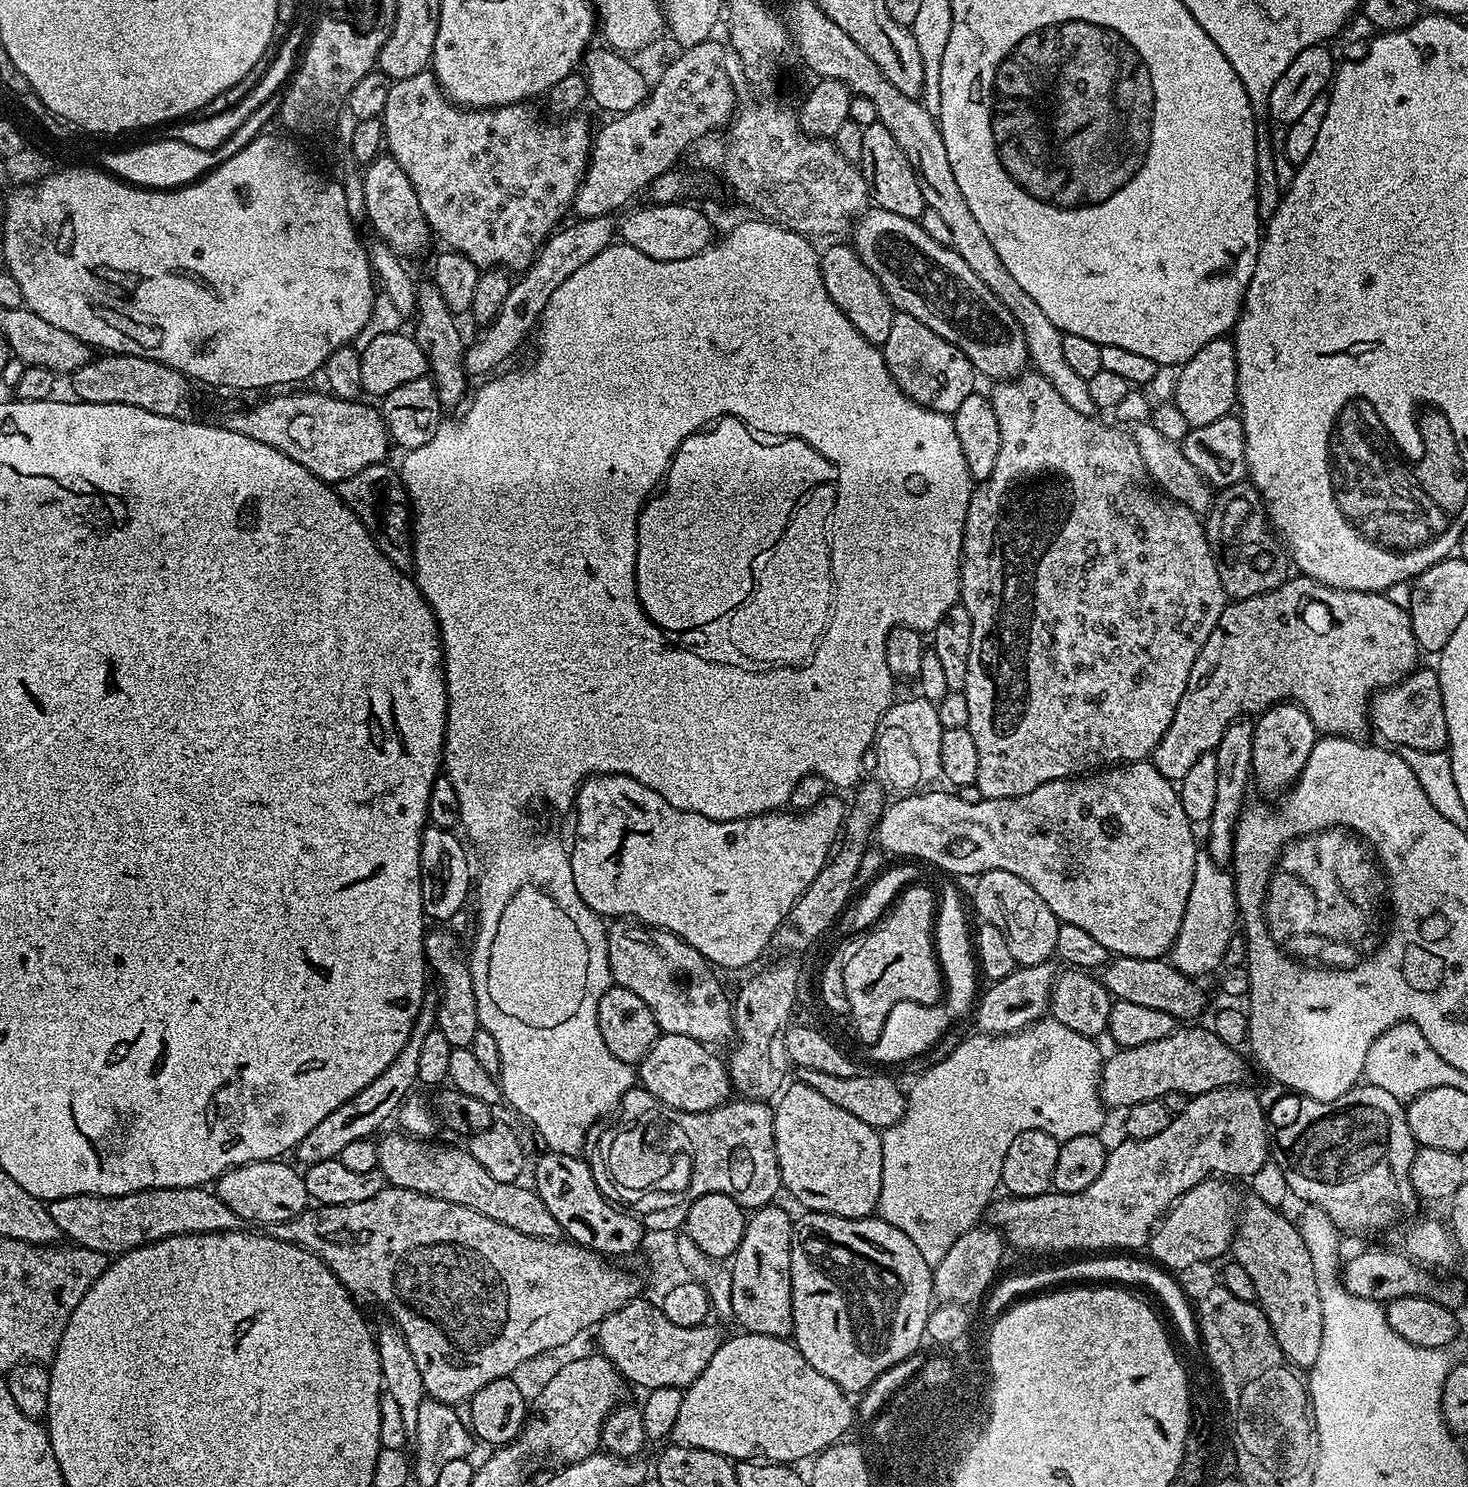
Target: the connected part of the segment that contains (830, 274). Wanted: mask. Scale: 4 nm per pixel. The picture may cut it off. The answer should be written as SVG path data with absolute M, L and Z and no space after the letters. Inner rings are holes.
M840 242L829 243L832 245L825 252L819 253L820 273L826 286L826 294L830 294L838 310L842 310L846 318L850 318L854 330L858 330L862 338L866 338L871 344L883 346L886 338L890 338L890 322L894 315L890 298L886 290L882 290L882 282L878 282L878 278L868 269L866 262L862 262L855 248L847 243L836 243Z

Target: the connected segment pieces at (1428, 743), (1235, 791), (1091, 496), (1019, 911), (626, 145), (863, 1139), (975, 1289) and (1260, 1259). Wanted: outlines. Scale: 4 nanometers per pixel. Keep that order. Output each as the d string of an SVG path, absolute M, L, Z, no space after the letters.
M1417 667L1404 679L1382 688L1370 701L1370 722L1374 732L1385 736L1387 743L1400 748L1414 750L1430 750L1438 752L1448 747L1448 727L1446 726L1446 710L1442 702L1440 689L1440 673L1435 667Z
M1241 718L1232 723L1232 725L1224 731L1222 734L1222 742L1218 742L1218 746L1216 747L1215 753L1216 761L1218 762L1218 775L1217 775L1217 787L1216 787L1216 797L1214 797L1214 814L1211 818L1206 821L1206 829L1208 828L1208 845L1206 845L1206 851L1208 853L1208 857L1212 860L1215 860L1217 864L1224 866L1233 859L1232 847L1234 846L1234 842L1236 841L1236 823L1240 820L1240 812L1244 807L1246 807L1246 800L1244 800L1244 795L1248 792L1248 784L1250 788L1250 781L1253 779L1252 774L1252 759L1254 758L1254 724L1251 719Z
M1025 370L1011 380L1001 380L993 388L996 389L990 392L990 399L994 406L994 415L998 418L998 430L1002 434L1002 446L998 446L998 462L994 466L990 478L983 481L973 491L970 498L970 506L966 514L966 526L964 527L962 556L960 558L959 598L959 603L970 614L970 622L972 623L970 666L966 670L966 686L963 692L966 694L966 707L970 710L970 722L967 730L970 738L974 738L974 747L978 749L978 778L975 784L981 790L985 800L1014 798L1022 794L1030 794L1030 790L1038 790L1038 786L1042 786L1051 780L1067 780L1077 774L1084 774L1089 770L1100 770L1105 766L1119 766L1134 760L1148 760L1158 746L1162 734L1166 734L1170 722L1174 722L1174 710L1178 710L1178 702L1182 702L1182 694L1188 685L1190 670L1194 666L1206 638L1210 638L1210 630L1214 630L1214 626L1218 626L1218 618L1222 614L1226 603L1218 556L1209 541L1201 517L1197 513L1191 512L1185 504L1177 504L1175 500L1169 500L1155 491L1152 491L1152 493L1140 488L1143 486L1144 480L1146 484L1146 469L1142 462L1142 454L1138 454L1138 446L1127 431L1119 432L1118 429L1103 424L1100 418L1096 416L1078 414L1078 410L1074 410L1074 406L1067 404L1058 395L1058 390L1054 390L1054 386L1050 386L1050 382L1046 382L1046 378L1042 378L1039 372L1035 370Z
M990 870L981 872L975 877L972 888L972 904L983 923L998 926L1002 930L1002 938L1006 938L1006 946L1010 946L1010 954L1014 954L1017 965L1034 966L1049 963L1056 956L1056 943L1061 923L1042 902L1038 890L1027 884L1018 874L1010 874L1010 870Z
M711 38L683 49L681 56L661 74L660 81L651 85L647 100L634 110L613 115L609 119L612 121L595 133L588 169L576 191L577 217L619 213L623 204L631 196L643 193L654 178L673 171L672 163L695 140L703 141L719 133L731 121L738 99L728 77L729 53L716 40Z
M795 1082L789 1083L779 1093L772 1121L780 1183L783 1191L789 1192L801 1204L801 1209L829 1212L832 1216L845 1216L851 1220L871 1217L877 1211L882 1190L882 1142L877 1129L866 1126L866 1122L842 1110L842 1106L834 1106L834 1102L818 1094L818 1090Z
M977 1226L962 1234L962 1238L950 1246L946 1258L942 1258L942 1262L938 1262L938 1266L932 1269L935 1299L965 1306L972 1306L975 1300L983 1301L997 1279L996 1271L1004 1260L1004 1248L1006 1249L1006 1241L1003 1235L992 1226Z
M1252 1200L1243 1205L1242 1219L1239 1221L1236 1234L1230 1249L1235 1263L1250 1274L1256 1291L1255 1303L1264 1311L1270 1322L1270 1330L1274 1330L1274 1338L1278 1346L1282 1346L1282 1354L1289 1364L1300 1370L1310 1370L1314 1362L1318 1362L1318 1350L1322 1346L1322 1302L1318 1298L1318 1282L1314 1262L1310 1258L1310 1250L1306 1246L1304 1236L1295 1223L1291 1224L1280 1212L1275 1212L1264 1200Z

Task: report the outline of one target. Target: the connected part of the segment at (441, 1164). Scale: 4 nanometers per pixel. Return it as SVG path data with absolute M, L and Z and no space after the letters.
M400 1130L395 1131L389 1136L381 1135L376 1145L380 1169L391 1187L414 1190L439 1200L454 1202L458 1206L470 1206L478 1210L478 1214L486 1214L486 1218L494 1218L494 1222L502 1222L502 1226L518 1230L518 1234L539 1240L554 1240L561 1235L554 1214L546 1210L546 1202L542 1202L535 1187L528 1185L527 1188L524 1182L498 1182L468 1153L467 1147L428 1144L432 1142Z

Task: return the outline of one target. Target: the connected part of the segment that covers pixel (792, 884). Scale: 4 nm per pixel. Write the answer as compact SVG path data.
M590 776L584 781L580 788L580 793L576 796L574 805L574 813L576 812L576 841L573 842L572 848L570 844L570 855L572 857L572 873L574 874L574 886L578 886L578 894L582 898L582 902L586 902L586 906L590 906L590 910L594 910L602 918L627 918L633 922L639 922L649 928L662 928L665 932L673 932L678 938L685 940L690 946L694 946L694 950L698 950L698 954L702 954L708 959L709 965L720 968L744 968L747 964L752 964L764 951L769 951L772 935L778 930L778 926L786 918L786 914L790 914L790 910L794 906L794 902L798 902L798 898L806 890L806 886L810 886L810 882L814 882L818 878L818 874L823 870L825 864L830 858L830 851L833 849L836 834L841 833L842 827L846 822L846 804L839 800L836 794L823 796L821 800L815 804L810 810L797 814L792 810L777 810L775 812L763 812L760 816L747 816L741 820L715 820L714 818L706 818L702 814L694 814L693 812L683 812L674 806L670 806L670 802L666 802L666 798L662 798L662 794L658 794L654 790L650 790L650 786L642 786L642 782L638 782L629 776Z

